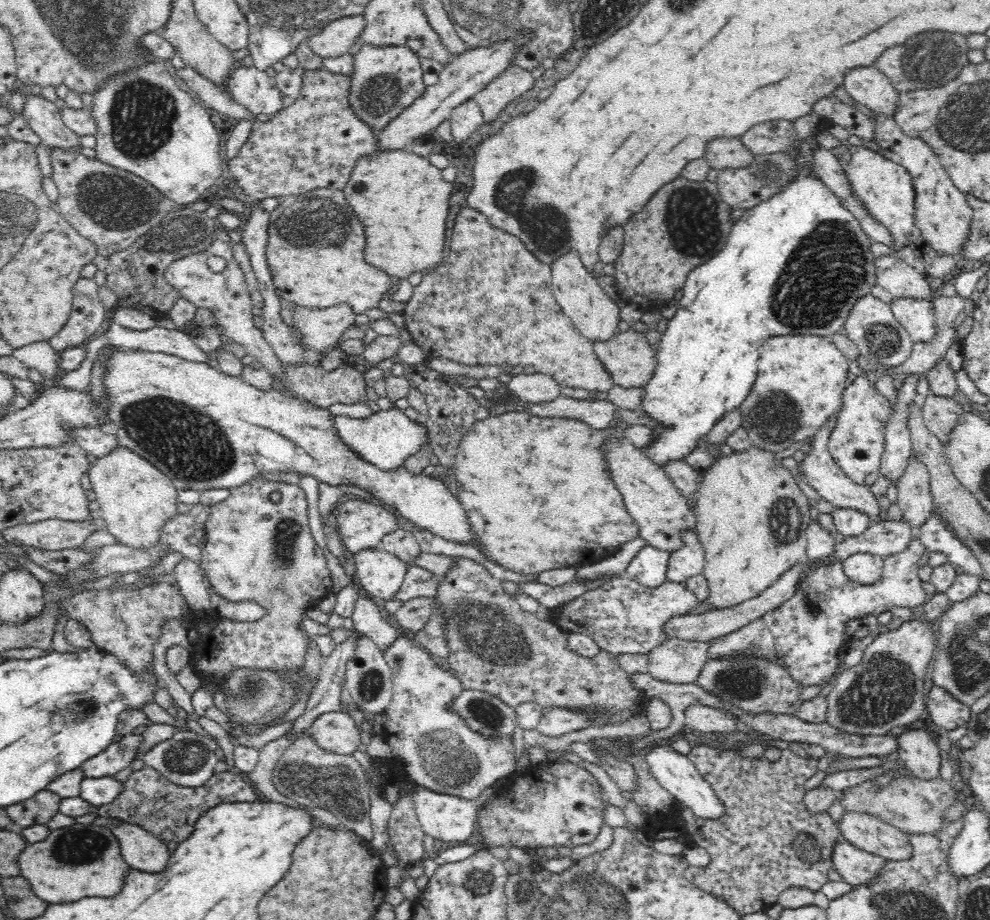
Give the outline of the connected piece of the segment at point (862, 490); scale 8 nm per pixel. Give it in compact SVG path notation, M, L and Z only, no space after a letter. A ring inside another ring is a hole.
M834 414L816 431L814 449L806 454L806 459L801 462L802 479L814 490L817 490L821 498L832 503L834 507L858 510L866 514L872 523L878 524L884 519L881 518L881 507L878 498L872 493L871 487L850 480L829 452L828 442L830 442L830 436L832 436L832 431L836 425L838 425L838 414Z

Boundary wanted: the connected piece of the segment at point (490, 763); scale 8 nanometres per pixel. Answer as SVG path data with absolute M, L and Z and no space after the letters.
M401 632L382 654L393 673L393 699L385 710L386 721L382 724L379 735L391 750L390 757L373 758L370 771L365 775L370 782L369 786L373 785L370 789L378 797L386 800L385 788L396 781L406 788L424 787L432 792L474 800L488 787L516 772L516 749L512 735L494 738L484 736L472 730L466 721L452 710L453 700L464 690L457 675L437 665L430 658L430 654L414 644L404 632Z

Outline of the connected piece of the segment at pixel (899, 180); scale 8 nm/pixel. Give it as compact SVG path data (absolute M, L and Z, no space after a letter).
M844 144L833 150L835 157L848 175L851 190L862 201L863 206L893 234L897 256L918 272L929 277L944 277L955 268L956 258L936 253L915 225L915 190L910 174L901 164L868 147Z

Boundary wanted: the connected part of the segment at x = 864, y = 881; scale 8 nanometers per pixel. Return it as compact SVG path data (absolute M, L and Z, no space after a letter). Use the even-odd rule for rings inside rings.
M844 839L838 840L833 850L835 871L854 887L874 884L886 866L887 861L882 857L864 852Z

